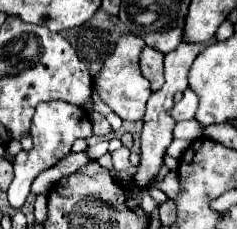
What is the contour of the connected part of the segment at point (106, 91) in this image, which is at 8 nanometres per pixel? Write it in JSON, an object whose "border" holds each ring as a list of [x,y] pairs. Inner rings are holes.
{"border":[[[123,34],[117,44],[113,54],[103,62],[101,70],[93,76],[93,90],[97,96],[121,118],[121,120],[141,120],[145,112],[145,102],[151,96],[149,82],[143,78],[141,68],[139,68],[139,54],[143,50],[145,42],[133,34]]]}

